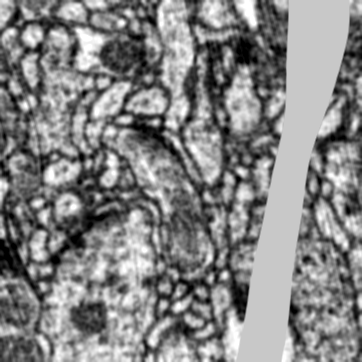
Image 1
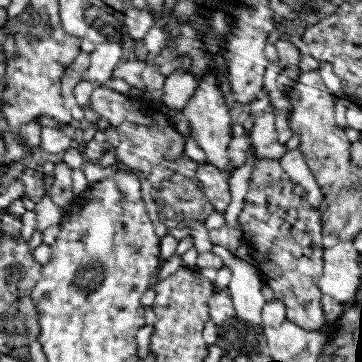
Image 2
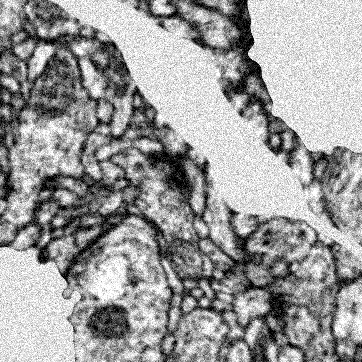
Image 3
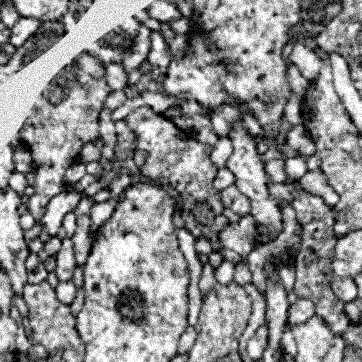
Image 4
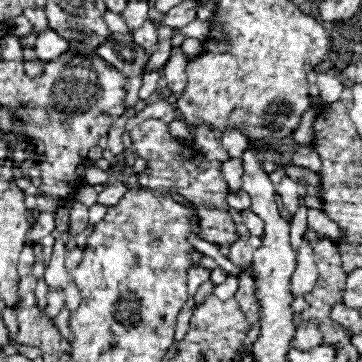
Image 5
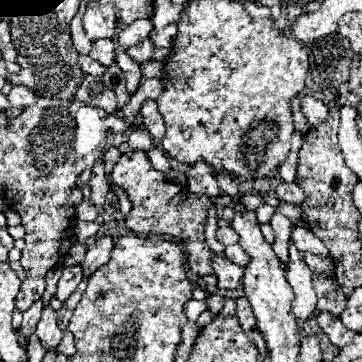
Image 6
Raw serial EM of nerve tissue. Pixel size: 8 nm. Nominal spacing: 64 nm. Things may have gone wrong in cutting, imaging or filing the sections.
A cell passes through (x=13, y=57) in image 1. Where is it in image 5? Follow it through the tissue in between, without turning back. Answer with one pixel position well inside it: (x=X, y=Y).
(x=36, y=15)

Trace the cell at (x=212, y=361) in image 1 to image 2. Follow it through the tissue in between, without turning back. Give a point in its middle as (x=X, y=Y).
(x=221, y=307)

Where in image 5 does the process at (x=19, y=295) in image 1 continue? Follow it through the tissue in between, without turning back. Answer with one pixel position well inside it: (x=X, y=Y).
(x=35, y=331)

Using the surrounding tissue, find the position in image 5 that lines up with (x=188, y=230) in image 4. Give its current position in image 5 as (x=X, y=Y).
(x=198, y=242)

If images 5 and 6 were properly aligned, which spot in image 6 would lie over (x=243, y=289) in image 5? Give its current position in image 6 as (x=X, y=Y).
(x=244, y=313)

